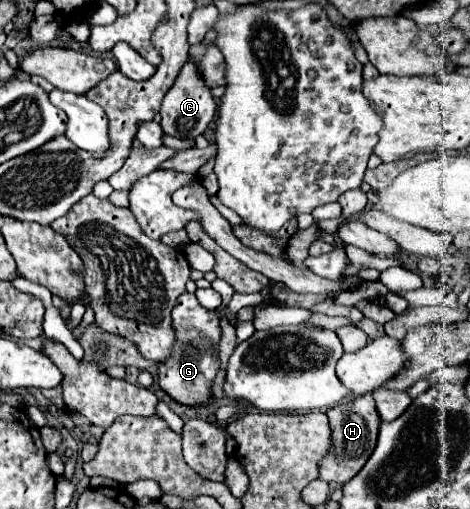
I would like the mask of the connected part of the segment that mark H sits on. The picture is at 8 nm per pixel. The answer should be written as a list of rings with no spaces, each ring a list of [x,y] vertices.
[[[365,393],[361,397],[355,397],[347,403],[341,403],[337,407],[329,409],[327,417],[329,417],[329,427],[331,427],[331,451],[327,451],[325,459],[321,459],[319,479],[327,481],[327,483],[343,485],[361,471],[361,467],[367,463],[369,455],[373,453],[373,449],[377,445],[381,419],[377,415],[371,393]]]

